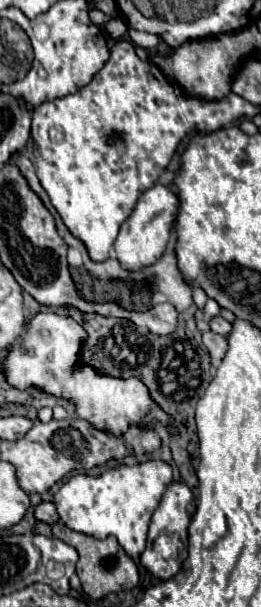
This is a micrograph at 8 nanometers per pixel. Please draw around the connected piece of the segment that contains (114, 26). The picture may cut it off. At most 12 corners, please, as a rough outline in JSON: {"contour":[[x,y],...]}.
{"contour":[[122,17],[106,25],[112,39],[120,39],[128,31],[128,23]]}

